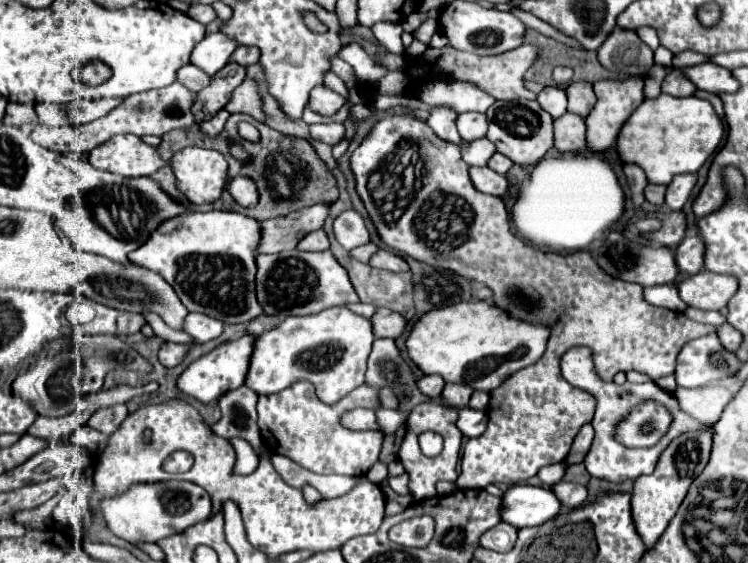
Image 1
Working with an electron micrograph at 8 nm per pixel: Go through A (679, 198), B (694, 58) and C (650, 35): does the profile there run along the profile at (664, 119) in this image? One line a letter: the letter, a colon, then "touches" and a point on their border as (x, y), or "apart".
A: touches (681, 173)
B: apart
C: apart

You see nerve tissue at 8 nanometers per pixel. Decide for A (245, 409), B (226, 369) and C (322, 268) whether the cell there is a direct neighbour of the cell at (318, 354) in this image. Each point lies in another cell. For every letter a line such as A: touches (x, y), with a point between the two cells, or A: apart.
A: touches (251, 389)
B: touches (250, 360)
C: touches (314, 313)

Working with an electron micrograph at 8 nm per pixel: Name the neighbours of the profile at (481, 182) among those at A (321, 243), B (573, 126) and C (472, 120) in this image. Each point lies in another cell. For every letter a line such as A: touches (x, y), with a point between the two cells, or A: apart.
A: apart
B: apart
C: apart

